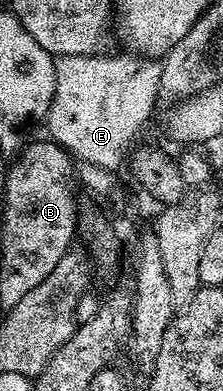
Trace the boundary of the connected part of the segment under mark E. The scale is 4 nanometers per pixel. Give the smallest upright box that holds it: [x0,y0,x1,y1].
[45,53,163,171]

